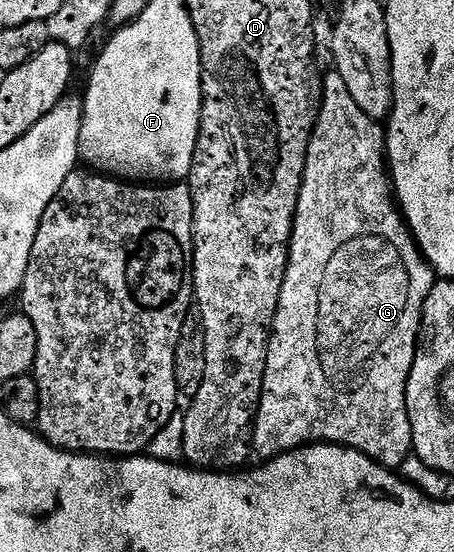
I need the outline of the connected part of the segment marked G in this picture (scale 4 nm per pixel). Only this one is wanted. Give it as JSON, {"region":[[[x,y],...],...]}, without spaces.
{"region":[[[330,73],[330,76],[328,76],[328,77],[327,77],[327,76],[325,76],[325,79],[324,79],[324,84],[323,84],[323,87],[322,87],[322,95],[323,95],[323,97],[322,97],[322,108],[321,108],[321,110],[319,110],[319,111],[318,111],[318,126],[317,126],[317,128],[316,128],[316,134],[315,134],[315,136],[314,136],[314,138],[313,138],[313,140],[312,140],[312,142],[311,142],[311,144],[310,144],[310,152],[309,152],[309,154],[307,154],[307,155],[306,155],[306,173],[305,173],[305,175],[304,175],[304,177],[303,177],[303,178],[302,178],[302,195],[301,195],[301,196],[300,196],[300,197],[299,197],[299,198],[298,198],[298,213],[297,213],[297,216],[296,216],[296,218],[295,218],[295,221],[294,221],[294,234],[293,234],[293,236],[292,236],[292,238],[291,238],[291,241],[290,241],[290,263],[289,263],[289,264],[288,264],[288,266],[286,266],[286,280],[285,280],[285,281],[284,281],[284,285],[283,285],[283,286],[282,286],[282,292],[281,292],[281,293],[280,293],[280,301],[279,301],[279,302],[278,302],[278,312],[277,312],[277,313],[276,313],[276,317],[275,317],[275,318],[274,318],[274,325],[273,325],[273,328],[272,328],[272,330],[271,330],[271,333],[270,333],[270,348],[269,348],[269,349],[268,349],[268,361],[267,361],[267,362],[266,362],[266,368],[265,368],[265,369],[264,369],[264,385],[263,385],[263,386],[262,386],[262,396],[261,396],[261,397],[260,397],[260,405],[259,405],[259,406],[258,406],[258,416],[257,416],[257,417],[256,417],[256,418],[255,418],[255,419],[254,419],[254,442],[253,442],[253,444],[252,444],[252,451],[253,451],[253,454],[254,454],[254,455],[255,455],[255,456],[257,456],[257,458],[258,458],[258,455],[259,455],[259,457],[260,457],[260,458],[259,458],[259,460],[262,460],[262,461],[269,461],[269,460],[271,460],[271,459],[275,459],[275,457],[276,457],[276,456],[278,456],[278,455],[283,455],[283,454],[284,454],[284,453],[288,453],[288,452],[289,452],[289,451],[294,451],[294,450],[295,450],[295,449],[297,449],[297,448],[298,448],[298,447],[304,447],[304,446],[307,446],[307,445],[309,445],[309,444],[311,444],[311,443],[335,443],[335,444],[336,444],[336,445],[340,445],[340,446],[341,446],[341,447],[351,447],[351,448],[352,448],[352,449],[356,449],[356,450],[357,450],[357,451],[359,451],[359,452],[360,452],[360,453],[364,453],[364,454],[365,454],[365,455],[367,455],[367,456],[368,456],[368,457],[372,457],[372,458],[373,458],[373,459],[375,459],[375,461],[377,461],[377,462],[378,462],[378,463],[379,463],[379,464],[380,464],[380,465],[384,465],[384,466],[385,466],[385,467],[389,467],[389,468],[391,468],[391,469],[398,469],[398,468],[401,468],[401,466],[402,466],[402,463],[403,463],[403,462],[404,462],[404,461],[405,461],[405,459],[406,459],[406,458],[408,458],[408,457],[409,457],[409,456],[410,456],[410,455],[411,455],[411,454],[412,454],[412,452],[413,452],[413,449],[414,449],[414,438],[413,438],[413,437],[412,437],[412,421],[411,421],[411,420],[410,420],[410,413],[409,413],[409,411],[408,411],[408,405],[407,405],[407,404],[406,404],[406,390],[407,390],[407,389],[408,389],[408,383],[409,383],[409,381],[410,381],[410,376],[411,376],[411,375],[413,375],[413,374],[414,374],[414,358],[415,358],[415,357],[417,357],[417,355],[418,355],[418,349],[419,349],[419,346],[420,346],[420,336],[421,336],[421,334],[422,334],[422,332],[423,332],[423,330],[424,330],[424,328],[423,328],[423,325],[422,325],[422,314],[423,314],[423,313],[425,313],[425,311],[426,311],[426,302],[427,302],[427,301],[428,301],[428,297],[429,297],[429,296],[430,296],[430,291],[431,291],[431,289],[433,289],[433,288],[434,288],[434,284],[435,284],[435,282],[436,282],[436,272],[435,272],[435,270],[434,270],[434,268],[433,268],[433,267],[431,267],[431,266],[430,266],[430,264],[429,264],[429,263],[427,263],[427,262],[426,262],[426,256],[425,256],[425,255],[423,255],[423,254],[422,254],[422,252],[421,252],[421,251],[419,251],[419,250],[418,250],[418,244],[417,244],[417,243],[415,243],[415,241],[414,241],[414,236],[413,236],[413,234],[412,234],[412,232],[411,232],[411,230],[410,230],[410,228],[409,228],[409,227],[407,227],[407,226],[406,226],[406,221],[405,221],[405,219],[403,219],[403,217],[402,217],[402,212],[401,212],[401,210],[400,210],[400,208],[399,208],[399,206],[398,206],[398,204],[397,204],[397,202],[396,202],[396,196],[395,196],[395,194],[394,194],[394,189],[393,189],[393,186],[392,186],[392,180],[391,180],[391,177],[390,177],[390,173],[389,173],[389,170],[388,170],[388,158],[387,158],[387,151],[386,151],[386,132],[385,132],[385,130],[384,130],[384,127],[383,127],[383,124],[382,124],[382,123],[381,123],[381,122],[379,122],[379,120],[377,120],[377,119],[373,119],[373,118],[372,118],[372,117],[368,117],[368,113],[364,113],[364,109],[360,109],[360,105],[356,105],[356,101],[352,101],[352,93],[348,93],[348,85],[344,85],[344,77],[340,77],[340,76],[339,76],[339,75],[338,75],[338,74],[336,74],[336,73]]]}

